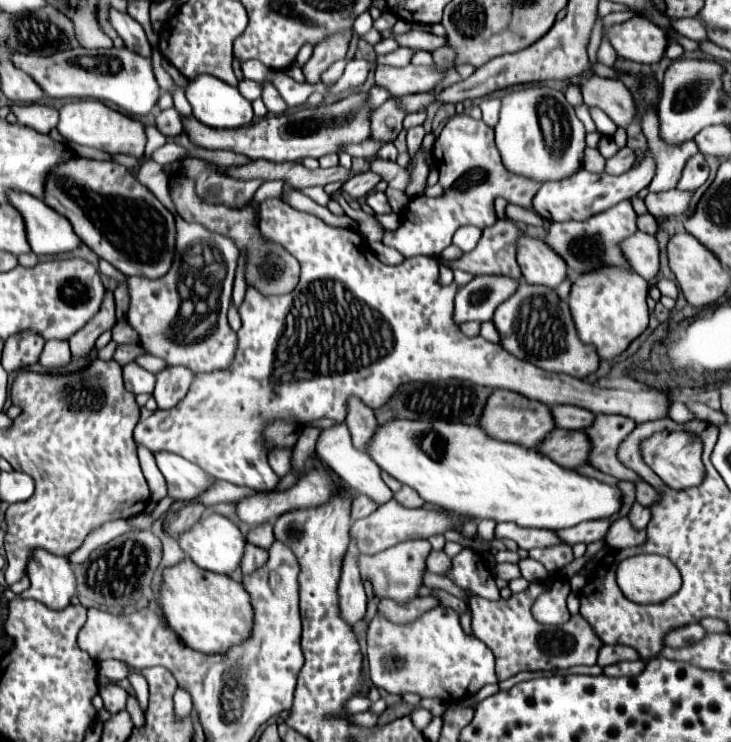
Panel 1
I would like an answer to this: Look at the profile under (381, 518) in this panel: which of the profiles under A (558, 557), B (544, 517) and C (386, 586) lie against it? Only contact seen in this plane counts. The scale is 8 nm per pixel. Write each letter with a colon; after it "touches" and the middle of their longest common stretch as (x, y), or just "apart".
A: apart
B: touches (459, 513)
C: touches (394, 544)

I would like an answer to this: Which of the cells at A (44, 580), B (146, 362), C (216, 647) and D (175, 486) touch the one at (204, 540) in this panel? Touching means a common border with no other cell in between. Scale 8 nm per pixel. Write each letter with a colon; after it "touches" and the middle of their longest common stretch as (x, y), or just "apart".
A: apart
B: apart
C: touches (205, 568)
D: apart

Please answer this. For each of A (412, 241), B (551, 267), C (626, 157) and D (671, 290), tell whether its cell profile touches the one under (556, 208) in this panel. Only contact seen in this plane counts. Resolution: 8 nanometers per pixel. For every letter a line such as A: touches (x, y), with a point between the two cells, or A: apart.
A: touches (535, 195)
B: apart
C: touches (619, 174)
D: apart

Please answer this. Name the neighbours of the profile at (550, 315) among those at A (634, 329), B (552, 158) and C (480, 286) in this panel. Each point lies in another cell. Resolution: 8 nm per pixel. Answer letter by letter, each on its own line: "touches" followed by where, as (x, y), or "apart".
A: touches (577, 334)
B: apart
C: touches (505, 300)

